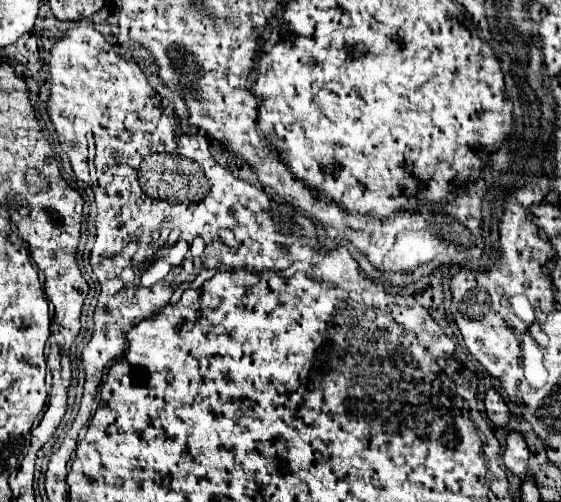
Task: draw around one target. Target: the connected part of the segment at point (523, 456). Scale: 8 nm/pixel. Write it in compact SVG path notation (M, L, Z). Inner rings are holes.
M510 433L506 439L506 451L504 451L504 463L514 475L524 475L526 463L528 463L528 447L520 433Z

